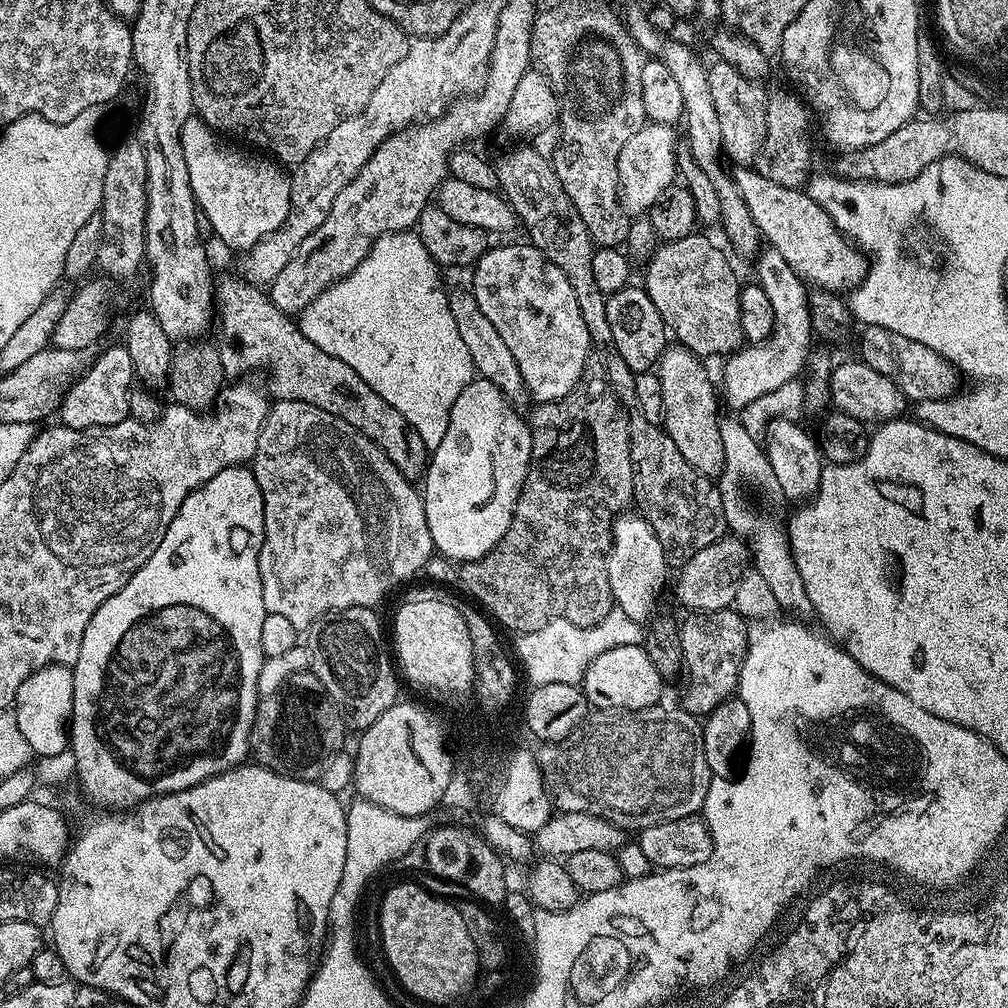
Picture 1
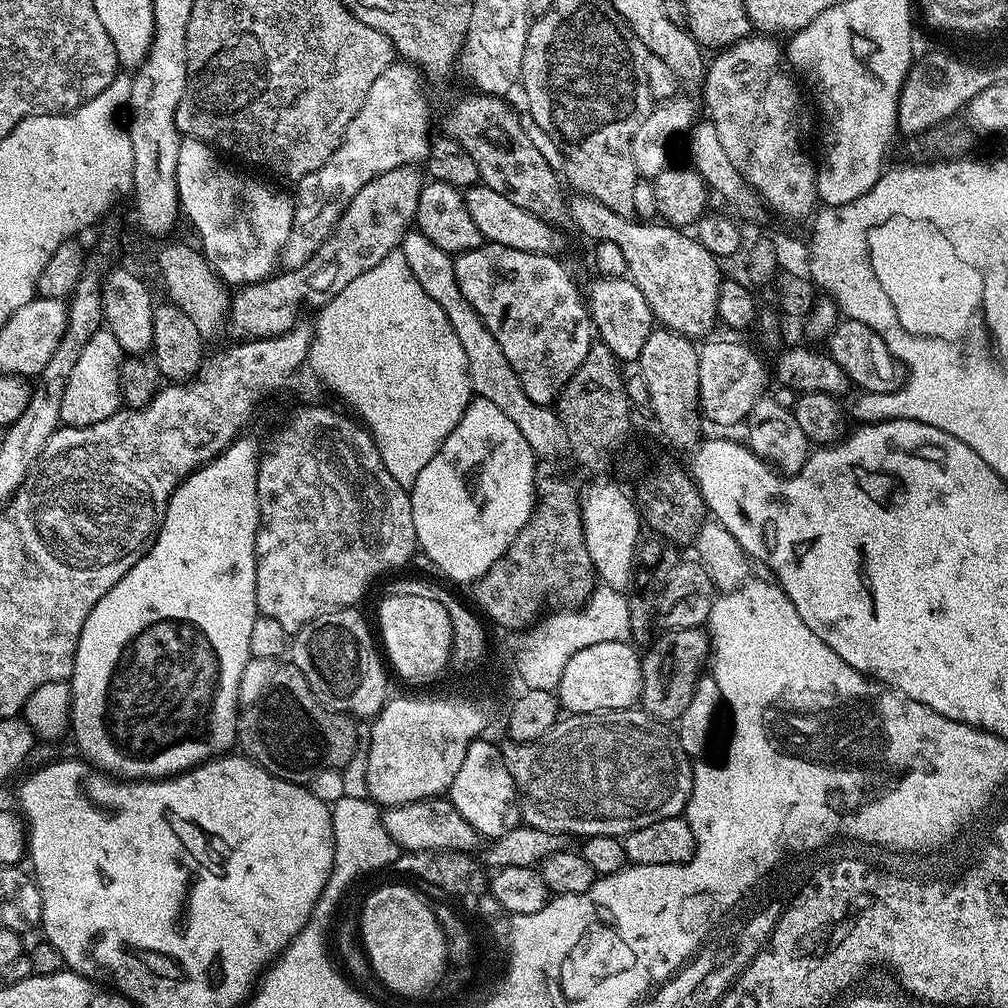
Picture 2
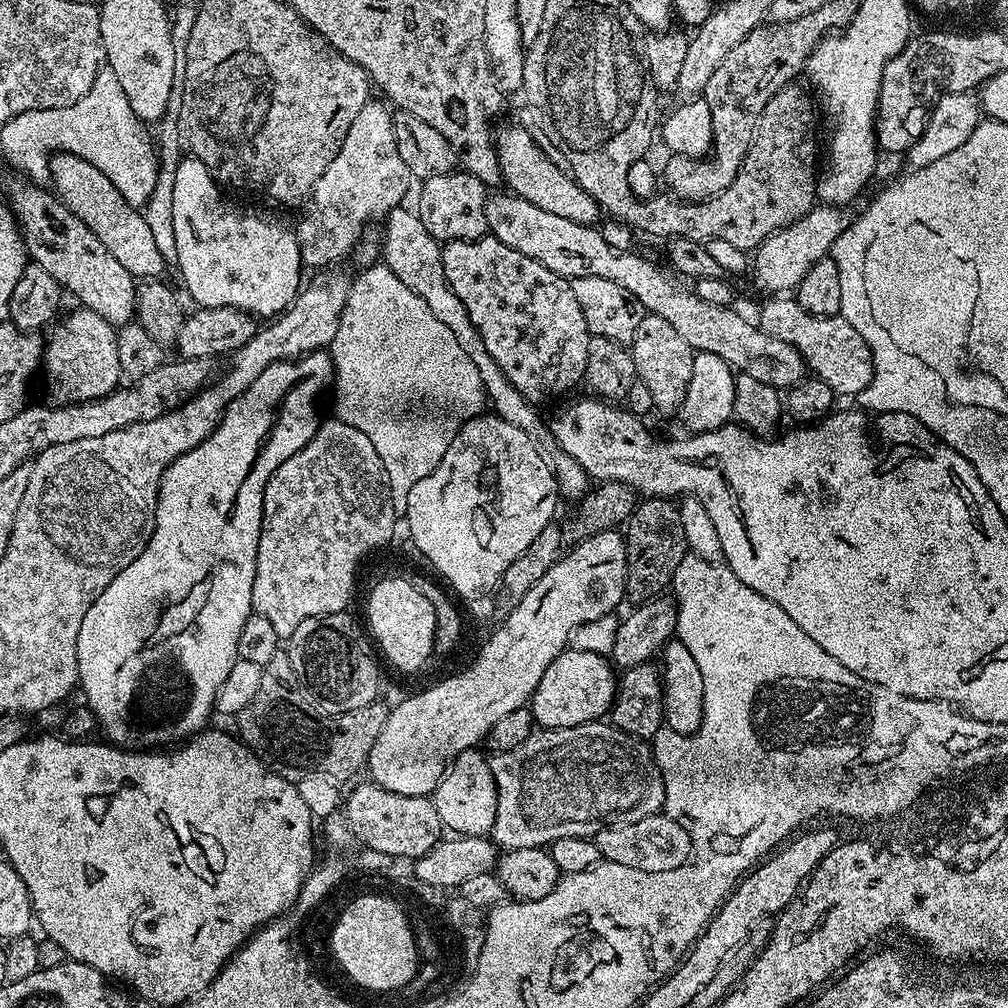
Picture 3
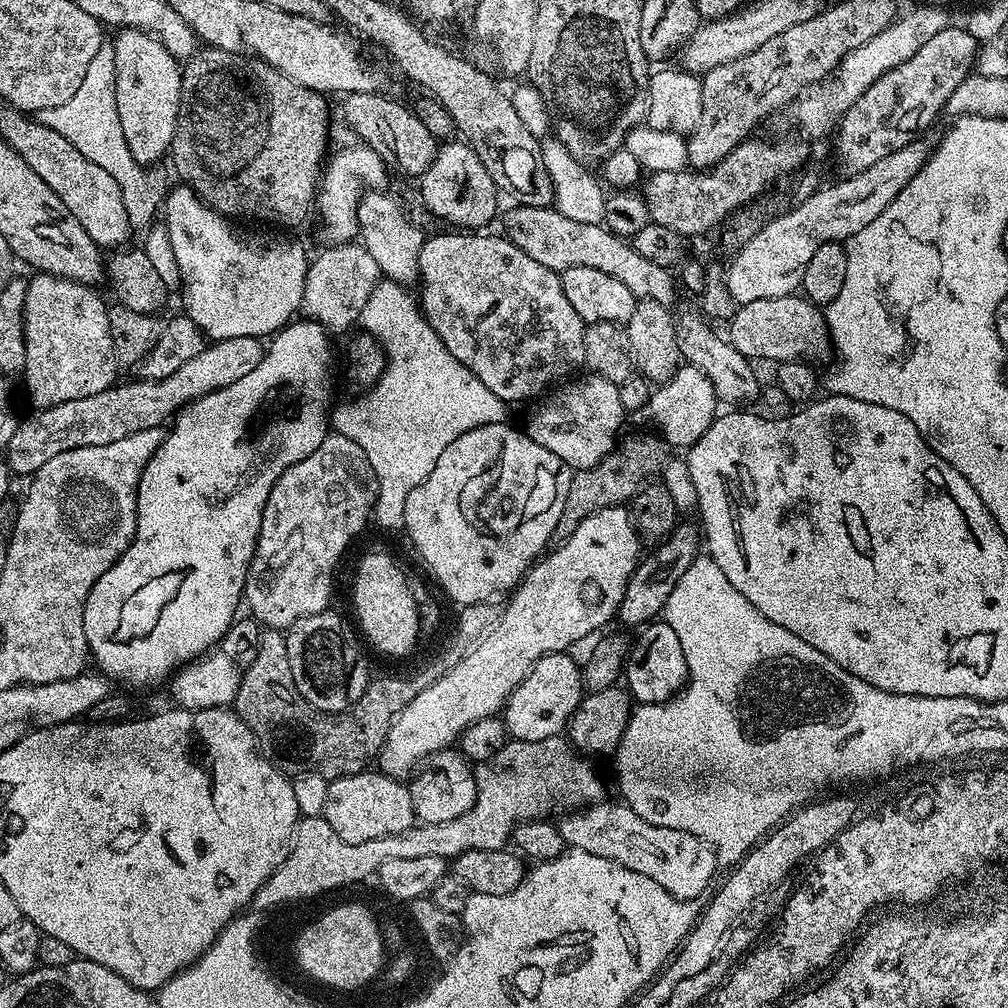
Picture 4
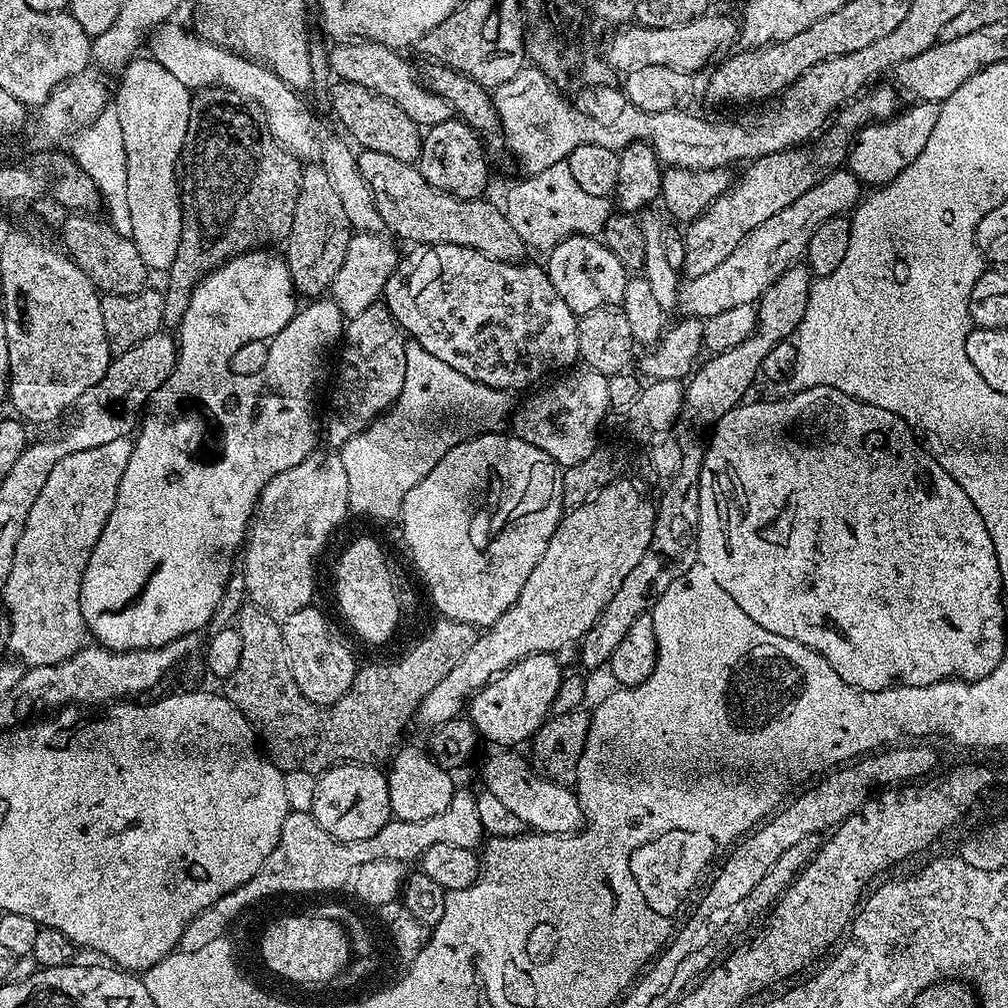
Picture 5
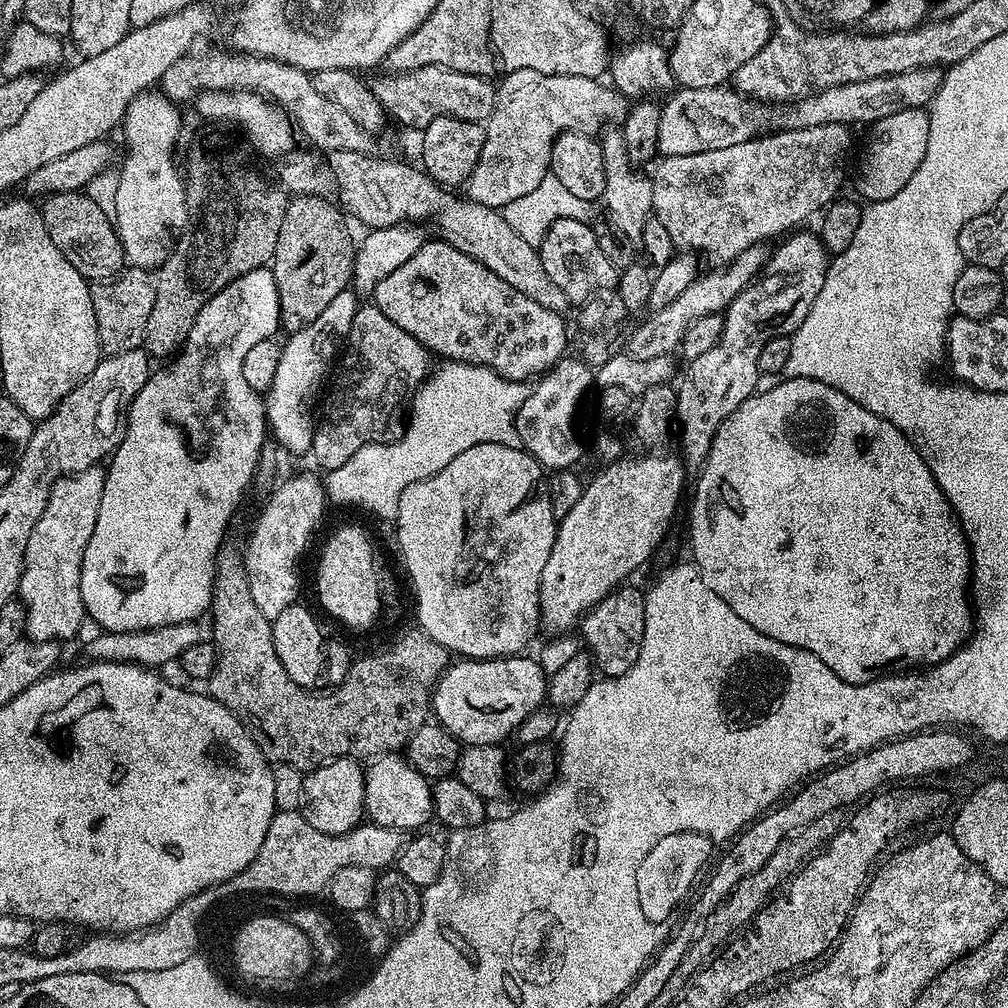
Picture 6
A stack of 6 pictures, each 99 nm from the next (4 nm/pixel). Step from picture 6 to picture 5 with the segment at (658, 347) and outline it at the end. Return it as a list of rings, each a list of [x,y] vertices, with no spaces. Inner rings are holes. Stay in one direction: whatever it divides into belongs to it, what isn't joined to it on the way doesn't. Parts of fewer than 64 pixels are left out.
[[[829,171],[796,202],[778,214],[771,215],[756,229],[750,230],[737,249],[727,255],[714,270],[688,280],[678,293],[679,315],[707,318],[722,314],[722,310],[731,310],[734,306],[755,305],[764,291],[805,255],[811,235],[824,222],[851,213],[861,203],[860,189],[862,184],[852,171]]]

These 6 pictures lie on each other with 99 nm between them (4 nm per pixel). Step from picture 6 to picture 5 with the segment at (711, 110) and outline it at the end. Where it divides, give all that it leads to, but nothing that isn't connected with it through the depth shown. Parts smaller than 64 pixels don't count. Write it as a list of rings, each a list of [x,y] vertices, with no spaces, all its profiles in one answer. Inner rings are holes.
[[[968,32],[965,36],[947,40],[937,42],[922,54],[896,65],[894,77],[896,76],[897,82],[900,83],[898,88],[901,93],[909,92],[913,96],[912,100],[916,102],[946,101],[950,94],[954,94],[954,90],[958,90],[958,86],[962,86],[962,82],[966,82],[997,59],[996,48],[992,45],[996,36],[992,32]]]

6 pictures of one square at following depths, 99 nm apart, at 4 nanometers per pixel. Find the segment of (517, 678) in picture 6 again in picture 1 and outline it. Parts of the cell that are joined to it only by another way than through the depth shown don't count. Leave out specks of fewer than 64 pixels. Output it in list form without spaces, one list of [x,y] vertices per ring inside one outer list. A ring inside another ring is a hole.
[[[613,643],[612,648],[602,654],[598,654],[592,664],[589,665],[588,669],[582,674],[582,691],[584,698],[593,709],[625,708],[626,710],[642,710],[643,708],[648,708],[651,704],[661,703],[662,696],[660,696],[660,691],[664,688],[663,683],[665,684],[665,681],[662,679],[660,671],[656,669],[654,662],[650,662],[646,650],[639,643]]]

